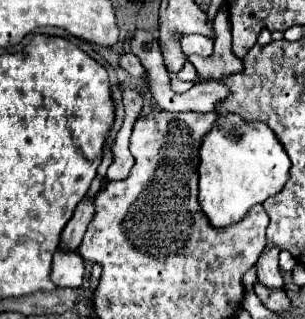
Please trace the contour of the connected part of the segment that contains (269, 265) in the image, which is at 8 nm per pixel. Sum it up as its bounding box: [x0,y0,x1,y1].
[255,247,283,289]

